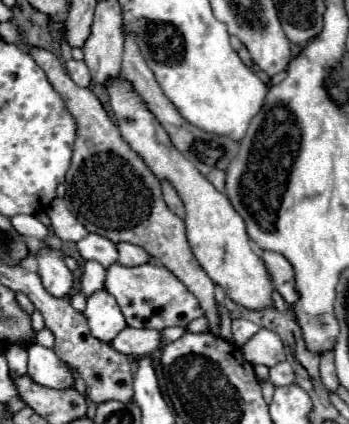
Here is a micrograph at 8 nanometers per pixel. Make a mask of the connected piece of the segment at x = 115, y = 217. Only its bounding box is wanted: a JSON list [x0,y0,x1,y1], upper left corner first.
[29,48,219,334]

